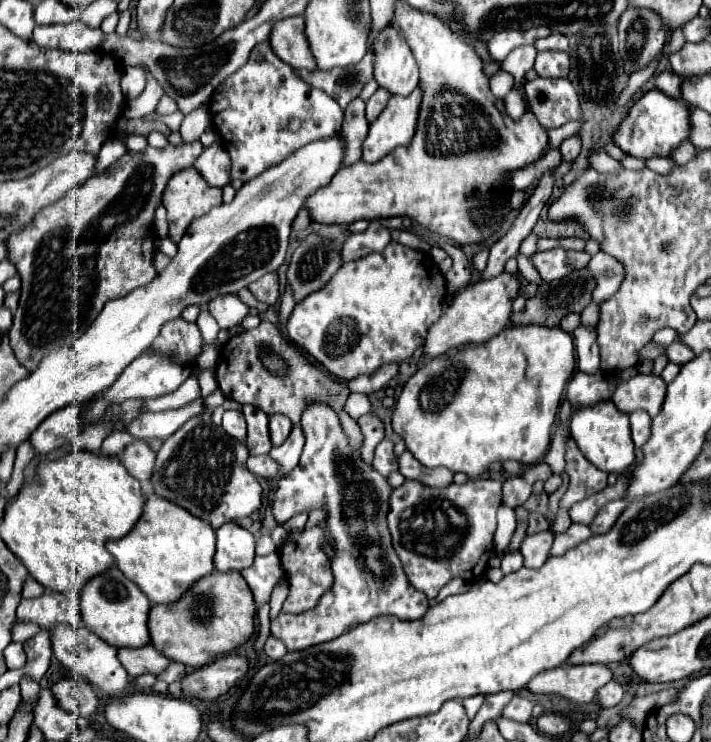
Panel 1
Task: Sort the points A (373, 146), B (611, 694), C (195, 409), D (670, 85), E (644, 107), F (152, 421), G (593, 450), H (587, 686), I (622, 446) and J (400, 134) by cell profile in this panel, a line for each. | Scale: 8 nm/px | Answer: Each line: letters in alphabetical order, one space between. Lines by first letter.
A J
B
C F
D
E
G I
H

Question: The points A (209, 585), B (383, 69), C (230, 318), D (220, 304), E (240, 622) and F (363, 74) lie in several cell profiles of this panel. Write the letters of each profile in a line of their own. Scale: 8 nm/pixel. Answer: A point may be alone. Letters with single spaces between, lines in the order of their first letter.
A E
B
C D
F

